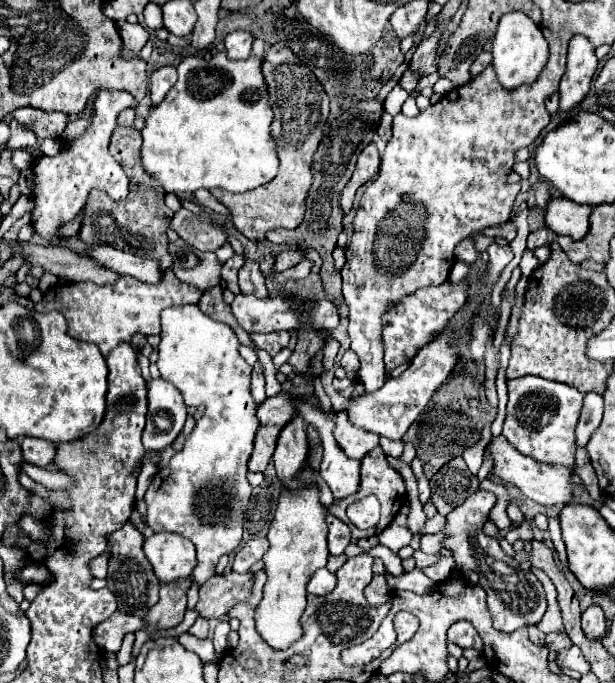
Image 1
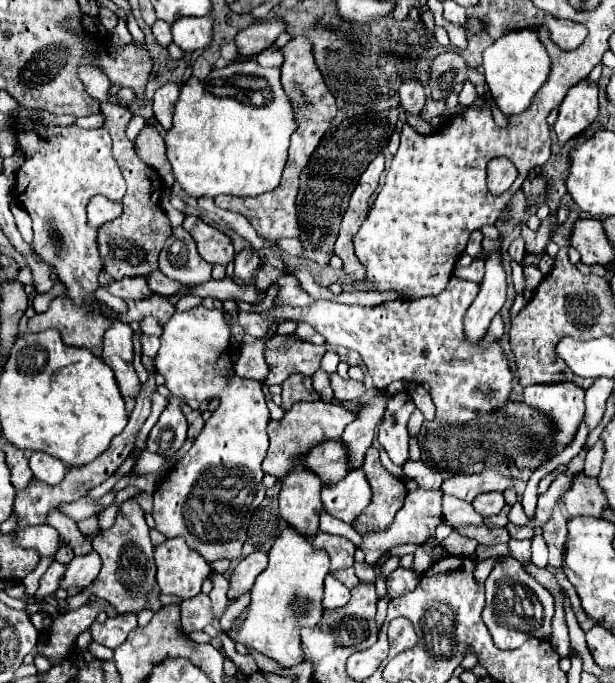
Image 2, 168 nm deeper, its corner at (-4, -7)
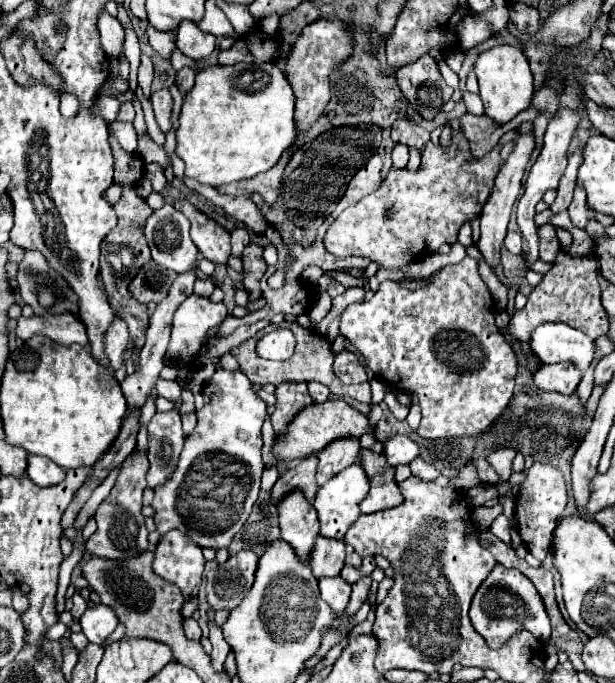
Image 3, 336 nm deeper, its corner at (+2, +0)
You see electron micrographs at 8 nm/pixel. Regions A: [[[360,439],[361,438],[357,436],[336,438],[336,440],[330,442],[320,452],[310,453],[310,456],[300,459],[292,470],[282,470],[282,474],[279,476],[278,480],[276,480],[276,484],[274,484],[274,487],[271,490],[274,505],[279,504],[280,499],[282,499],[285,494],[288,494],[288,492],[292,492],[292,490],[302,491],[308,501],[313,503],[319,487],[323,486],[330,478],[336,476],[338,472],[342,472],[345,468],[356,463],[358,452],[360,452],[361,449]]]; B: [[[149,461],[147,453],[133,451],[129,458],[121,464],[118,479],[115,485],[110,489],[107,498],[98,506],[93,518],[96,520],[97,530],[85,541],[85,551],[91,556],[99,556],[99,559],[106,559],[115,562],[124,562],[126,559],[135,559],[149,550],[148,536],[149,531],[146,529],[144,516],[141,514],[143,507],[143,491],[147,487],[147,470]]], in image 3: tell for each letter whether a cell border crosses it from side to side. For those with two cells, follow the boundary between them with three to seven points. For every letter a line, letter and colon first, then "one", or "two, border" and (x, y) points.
A: two, border (318, 453), (316, 468), (318, 487)
B: one

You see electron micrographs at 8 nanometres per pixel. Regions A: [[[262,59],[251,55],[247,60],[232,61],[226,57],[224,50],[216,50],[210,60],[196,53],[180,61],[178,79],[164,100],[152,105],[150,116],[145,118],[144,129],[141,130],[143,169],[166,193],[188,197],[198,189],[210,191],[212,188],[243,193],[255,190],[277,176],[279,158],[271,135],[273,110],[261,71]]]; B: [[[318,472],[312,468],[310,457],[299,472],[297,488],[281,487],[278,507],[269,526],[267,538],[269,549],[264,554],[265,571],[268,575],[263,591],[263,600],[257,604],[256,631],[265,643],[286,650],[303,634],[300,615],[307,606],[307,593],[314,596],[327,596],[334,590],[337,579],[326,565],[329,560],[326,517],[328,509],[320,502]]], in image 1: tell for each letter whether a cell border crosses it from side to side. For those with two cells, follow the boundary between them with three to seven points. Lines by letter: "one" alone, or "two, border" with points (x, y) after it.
A: one
B: two, border (325, 567), (320, 567), (309, 578), (306, 585), (307, 592)

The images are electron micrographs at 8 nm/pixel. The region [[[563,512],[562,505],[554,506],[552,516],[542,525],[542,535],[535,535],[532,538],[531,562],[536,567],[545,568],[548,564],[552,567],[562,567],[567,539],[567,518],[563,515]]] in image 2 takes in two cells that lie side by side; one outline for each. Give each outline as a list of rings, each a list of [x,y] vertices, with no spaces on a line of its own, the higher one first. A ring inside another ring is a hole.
[[[562,505],[554,506],[552,516],[542,525],[542,538],[547,545],[548,564],[562,567],[567,539],[567,518],[563,515]]]
[[[535,535],[535,537],[532,538],[531,543],[531,562],[536,567],[545,568],[546,565],[548,565],[549,553],[547,551],[547,545],[545,545],[544,538],[542,538],[542,535]]]

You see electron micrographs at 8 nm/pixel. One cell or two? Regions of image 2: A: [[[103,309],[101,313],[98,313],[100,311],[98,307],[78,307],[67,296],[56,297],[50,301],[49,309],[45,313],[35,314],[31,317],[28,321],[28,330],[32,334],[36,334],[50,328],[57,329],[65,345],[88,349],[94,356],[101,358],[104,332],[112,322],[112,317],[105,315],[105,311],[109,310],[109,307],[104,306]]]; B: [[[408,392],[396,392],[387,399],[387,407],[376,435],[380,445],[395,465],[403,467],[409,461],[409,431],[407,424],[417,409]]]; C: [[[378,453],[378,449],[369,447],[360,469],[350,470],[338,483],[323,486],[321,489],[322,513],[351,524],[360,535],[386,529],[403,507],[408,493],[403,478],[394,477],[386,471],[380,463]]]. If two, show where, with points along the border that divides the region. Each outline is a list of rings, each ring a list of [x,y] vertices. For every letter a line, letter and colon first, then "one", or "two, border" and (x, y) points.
A: one
B: one
C: two, border (361, 467), (372, 491), (372, 496), (363, 511), (351, 524)

